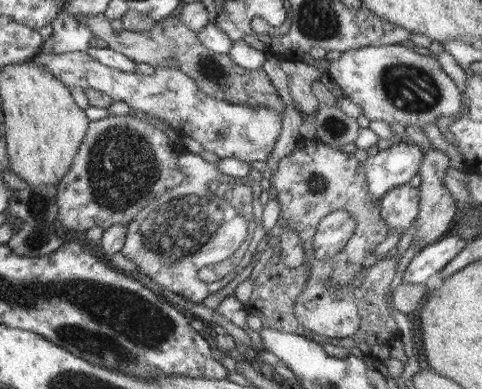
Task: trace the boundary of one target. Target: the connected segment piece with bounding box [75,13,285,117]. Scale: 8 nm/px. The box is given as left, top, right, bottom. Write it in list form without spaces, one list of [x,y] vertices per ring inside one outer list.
[[[104,13],[101,15],[76,15],[75,17],[85,22],[85,25],[93,32],[94,37],[105,40],[108,43],[107,48],[121,52],[135,63],[144,62],[144,64],[150,64],[155,68],[172,65],[177,69],[182,69],[182,72],[197,81],[198,88],[202,92],[216,100],[254,109],[269,108],[280,117],[285,112],[282,98],[278,95],[276,88],[262,67],[258,70],[246,70],[236,64],[227,54],[220,54],[206,48],[200,42],[198,33],[182,24],[180,18],[166,17],[162,20],[160,28],[155,29],[154,32],[132,32],[129,30],[116,32],[112,29],[110,20]]]

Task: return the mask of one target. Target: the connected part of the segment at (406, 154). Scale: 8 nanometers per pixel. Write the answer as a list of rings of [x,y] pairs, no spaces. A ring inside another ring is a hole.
[[[399,142],[391,148],[378,151],[374,156],[368,157],[363,161],[363,167],[367,178],[367,189],[373,199],[380,200],[388,189],[408,184],[412,176],[418,174],[421,160],[425,152],[413,143]]]

